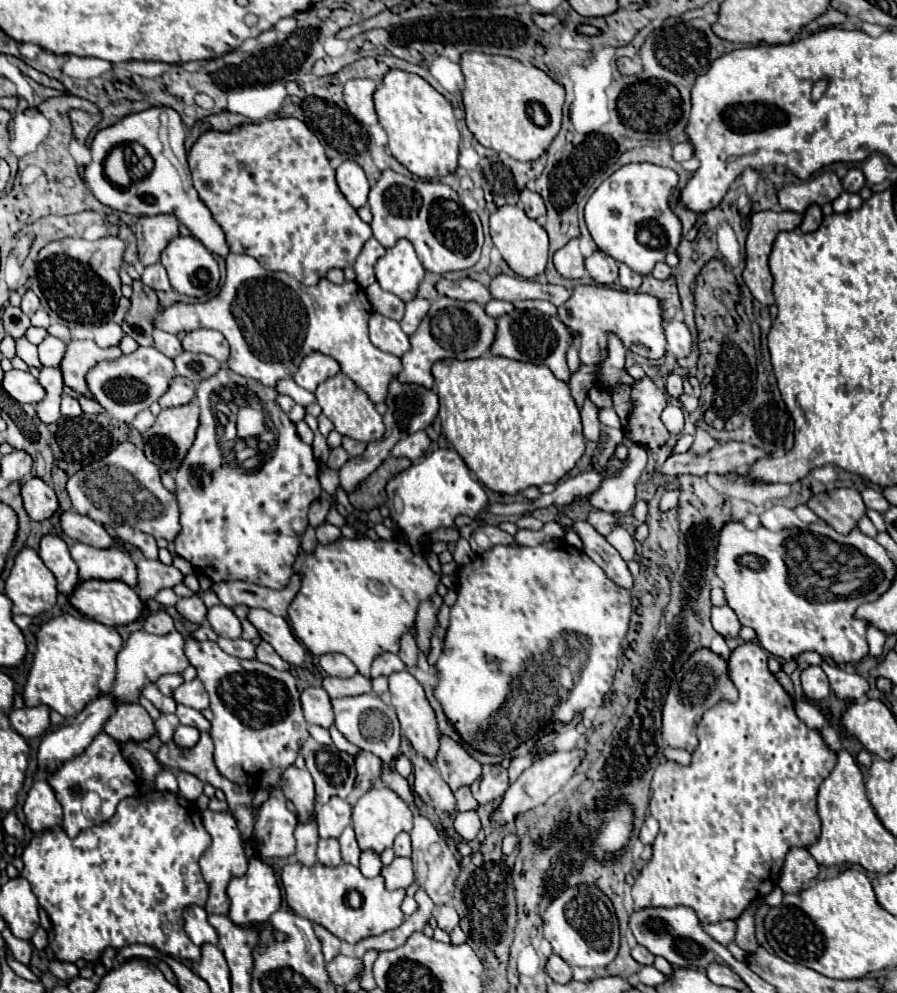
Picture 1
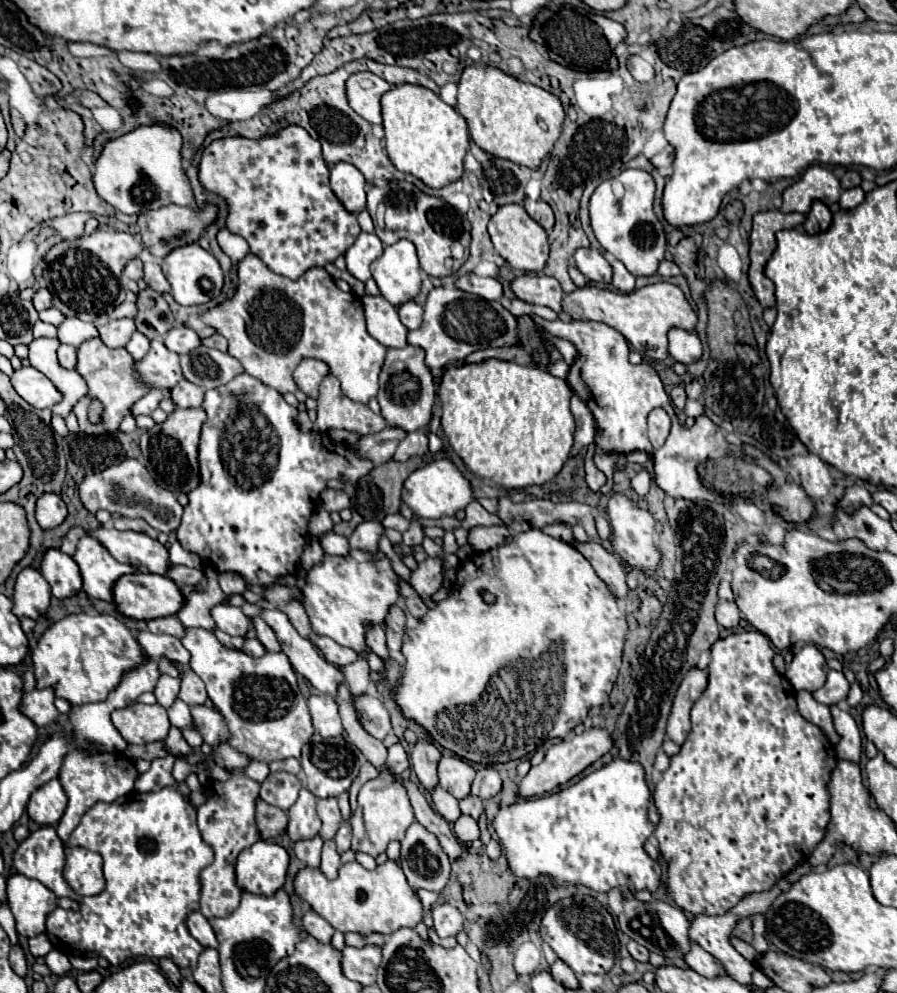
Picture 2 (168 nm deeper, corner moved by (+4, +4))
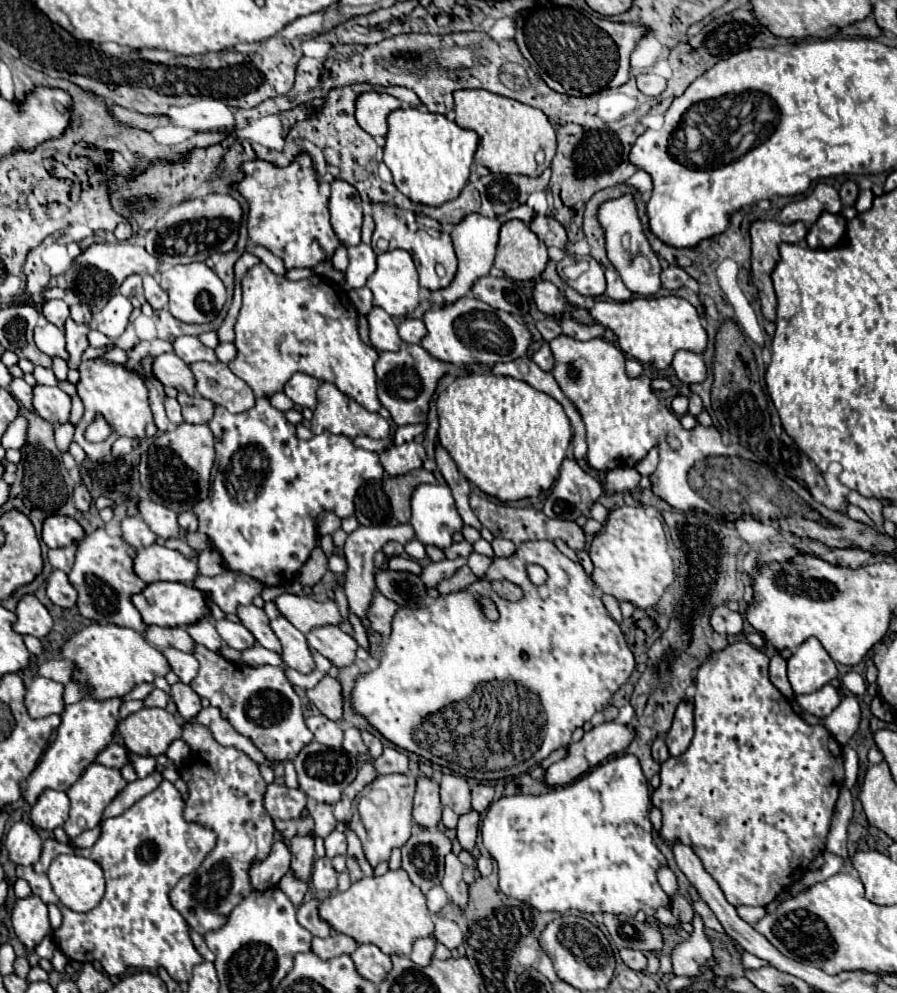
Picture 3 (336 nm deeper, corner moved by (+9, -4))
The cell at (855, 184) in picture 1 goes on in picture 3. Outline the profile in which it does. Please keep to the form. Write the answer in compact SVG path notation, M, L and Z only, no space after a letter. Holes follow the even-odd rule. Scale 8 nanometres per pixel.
M847 180L839 190L843 206L853 206L853 202L857 200L857 194L859 194L859 188L857 188L857 184L853 180Z

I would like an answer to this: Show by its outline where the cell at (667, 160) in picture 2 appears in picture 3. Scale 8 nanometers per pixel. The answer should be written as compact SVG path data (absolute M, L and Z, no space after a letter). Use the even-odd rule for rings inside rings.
M637 170L629 180L627 180L627 184L631 186L631 188L635 188L635 190L639 190L643 195L644 200L649 200L652 190L653 190L653 180L649 178L649 174L645 172L645 170Z

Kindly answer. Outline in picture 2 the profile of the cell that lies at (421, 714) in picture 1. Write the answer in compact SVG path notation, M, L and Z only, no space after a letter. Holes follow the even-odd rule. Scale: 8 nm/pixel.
M418 740L414 746L414 752L410 754L412 770L416 772L416 778L420 786L424 786L428 792L438 786L438 762L440 762L440 750L434 744Z

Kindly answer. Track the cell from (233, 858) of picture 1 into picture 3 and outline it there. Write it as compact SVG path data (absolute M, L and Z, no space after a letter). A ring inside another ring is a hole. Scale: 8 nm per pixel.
M195 722L183 724L183 740L203 762L203 766L181 768L181 778L189 786L185 820L213 830L217 834L217 846L193 874L177 882L177 886L169 892L169 898L187 924L195 932L205 934L221 928L231 910L251 894L253 886L249 884L247 870L255 860L263 860L269 854L275 828L271 816L263 808L263 792L267 784L259 774L257 762L239 750L219 746L211 738L209 730L205 730L205 726L197 726Z

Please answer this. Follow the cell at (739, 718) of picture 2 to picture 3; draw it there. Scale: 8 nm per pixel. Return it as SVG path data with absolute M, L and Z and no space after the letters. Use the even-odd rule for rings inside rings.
M735 642L719 652L711 652L707 660L699 666L697 676L697 694L695 694L695 736L691 740L691 746L685 754L669 758L661 764L661 786L653 790L653 806L661 810L663 814L663 826L659 830L661 840L671 848L675 842L681 842L685 846L691 846L699 860L703 862L703 868L711 874L711 878L719 884L725 898L733 906L767 906L775 900L775 896L789 884L795 884L803 878L803 874L809 870L809 864L825 850L825 840L831 826L833 808L839 796L839 788L843 784L843 756L841 756L841 744L827 732L823 724L807 724L787 702L787 698L771 684L769 680L769 656L755 648L749 642Z

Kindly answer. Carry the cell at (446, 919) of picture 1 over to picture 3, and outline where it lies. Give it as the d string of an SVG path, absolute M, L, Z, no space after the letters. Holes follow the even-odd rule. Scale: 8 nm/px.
M435 916L433 922L435 922L435 938L437 938L437 942L445 944L449 950L453 950L453 948L457 948L461 944L463 934L461 934L461 928L453 920L449 920L445 916Z

